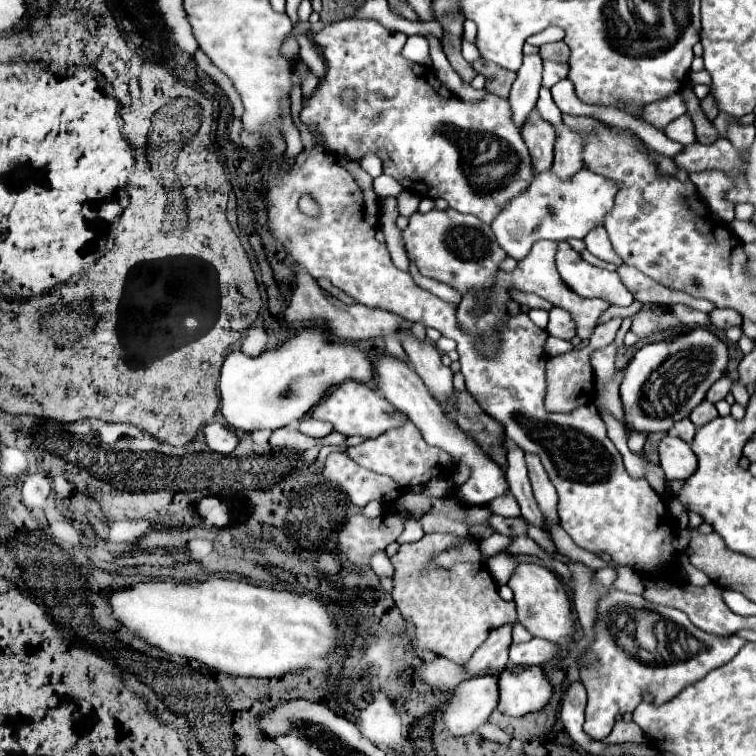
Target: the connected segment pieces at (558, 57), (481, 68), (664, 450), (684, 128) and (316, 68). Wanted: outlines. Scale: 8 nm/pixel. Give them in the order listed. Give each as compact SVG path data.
M563 41L542 45L539 53L542 59L551 59L551 61L559 61L559 63L567 63L567 57L569 57L569 49Z
M477 59L471 63L473 69L483 75L487 81L485 81L485 91L497 95L497 97L507 97L509 93L509 85L515 81L515 73L509 71L509 69L503 69L491 61L483 61L483 59Z
M667 433L659 443L659 467L667 481L687 479L697 469L697 457L689 443L683 443L675 433Z
M679 117L675 119L671 125L667 125L665 129L665 135L681 145L689 145L695 141L695 131L693 131L693 125L691 125L691 119L689 117Z
M299 33L295 39L297 39L299 47L301 47L299 57L305 61L305 65L311 69L311 73L313 73L315 77L323 79L323 77L325 77L325 59L321 57L321 53L319 53L319 49L315 47L315 43L311 41L311 37L305 35L305 33Z

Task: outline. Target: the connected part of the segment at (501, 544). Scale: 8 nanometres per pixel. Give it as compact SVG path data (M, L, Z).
M495 533L495 535L491 535L489 539L479 541L479 549L481 549L481 553L483 553L485 557L493 557L495 553L503 551L509 543L511 543L511 537L501 535L501 533Z

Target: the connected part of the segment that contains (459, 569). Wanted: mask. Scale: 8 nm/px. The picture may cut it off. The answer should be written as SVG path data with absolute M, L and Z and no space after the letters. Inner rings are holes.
M445 533L425 535L421 541L401 545L399 551L391 557L395 567L393 577L393 599L401 615L413 621L417 631L417 641L421 647L451 659L457 665L463 665L471 653L489 637L491 631L503 625L517 623L515 603L507 603L499 597L497 585L487 571L487 565L481 563L457 563L451 569L425 569L429 559L459 543L459 537L447 537Z

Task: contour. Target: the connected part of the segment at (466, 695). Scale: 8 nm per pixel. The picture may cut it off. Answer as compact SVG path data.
M473 677L447 695L441 715L453 735L471 735L487 723L497 705L497 677Z

